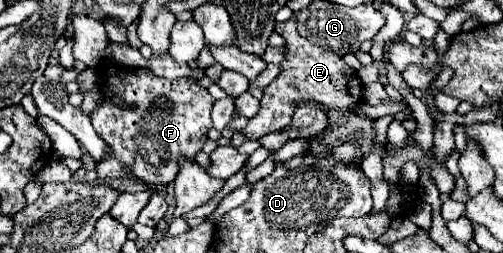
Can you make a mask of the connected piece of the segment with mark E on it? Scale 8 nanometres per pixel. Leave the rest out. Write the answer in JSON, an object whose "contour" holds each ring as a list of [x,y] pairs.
{"contour":[[[292,19],[278,23],[276,31],[286,39],[286,59],[280,63],[280,75],[264,89],[264,97],[260,101],[260,111],[256,117],[250,119],[250,123],[242,129],[246,139],[258,139],[266,133],[284,129],[294,113],[294,101],[308,99],[320,103],[328,117],[330,127],[324,131],[324,139],[318,141],[312,149],[314,155],[332,155],[346,163],[360,163],[362,157],[372,147],[372,121],[360,115],[352,115],[352,107],[362,103],[362,85],[360,79],[354,77],[356,71],[350,69],[340,55],[324,51],[322,47],[312,45],[308,39],[300,37],[296,31],[296,23]]]}

